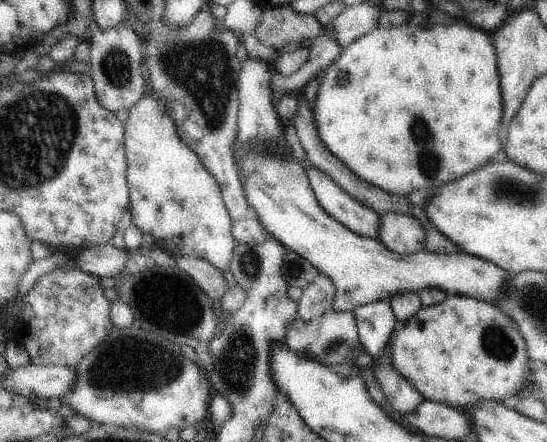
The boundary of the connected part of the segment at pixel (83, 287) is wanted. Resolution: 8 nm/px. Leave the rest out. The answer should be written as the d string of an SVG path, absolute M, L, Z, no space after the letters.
M59 267L42 275L21 300L22 312L19 317L25 333L20 343L27 348L31 364L74 368L90 351L101 345L108 333L115 328L111 320L113 302L105 296L101 280L79 268Z

